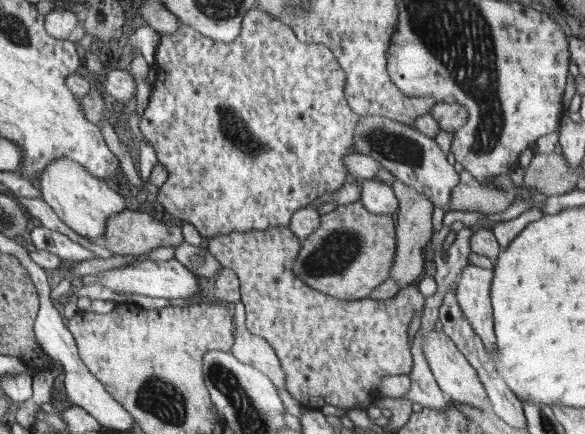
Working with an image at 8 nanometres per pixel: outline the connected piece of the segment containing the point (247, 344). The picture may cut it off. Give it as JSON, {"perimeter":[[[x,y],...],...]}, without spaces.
{"perimeter":[[[241,301],[234,304],[233,308],[235,309],[237,340],[234,342],[231,353],[240,362],[266,374],[274,382],[276,388],[286,389],[287,375],[272,344],[255,335],[245,325],[246,312]]]}

